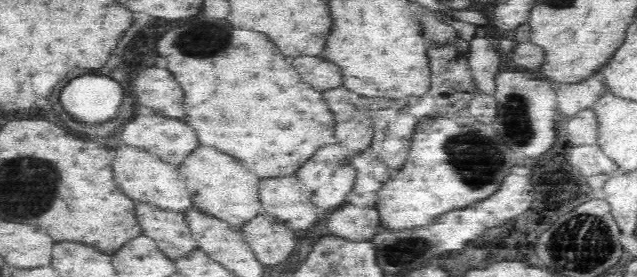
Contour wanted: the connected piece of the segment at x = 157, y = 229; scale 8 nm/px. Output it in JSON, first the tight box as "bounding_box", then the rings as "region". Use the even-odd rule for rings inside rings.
{"bounding_box":[136,204,198,260],"region":[[[138,204],[136,220],[144,230],[144,235],[152,238],[160,252],[172,260],[198,248],[183,219],[183,213],[162,210],[159,206]]]}

